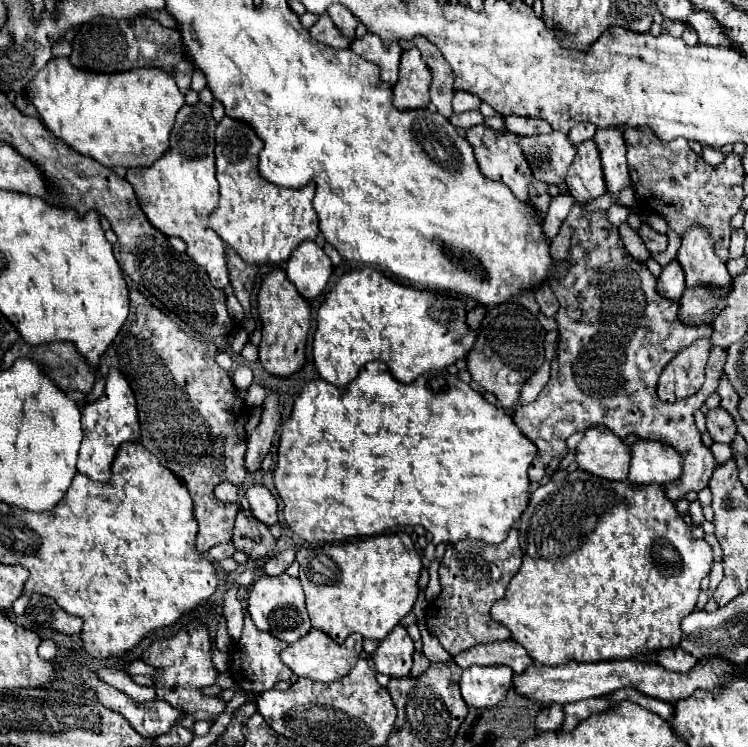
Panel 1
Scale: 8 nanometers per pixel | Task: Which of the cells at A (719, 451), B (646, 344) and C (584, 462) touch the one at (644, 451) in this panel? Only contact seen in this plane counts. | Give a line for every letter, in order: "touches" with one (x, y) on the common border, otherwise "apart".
A: apart
B: touches (671, 447)
C: touches (629, 463)

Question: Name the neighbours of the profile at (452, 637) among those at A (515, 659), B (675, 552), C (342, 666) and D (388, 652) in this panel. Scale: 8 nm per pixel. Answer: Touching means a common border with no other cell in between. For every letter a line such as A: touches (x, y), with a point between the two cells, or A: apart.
A: touches (480, 644)
B: touches (507, 586)
C: apart
D: apart

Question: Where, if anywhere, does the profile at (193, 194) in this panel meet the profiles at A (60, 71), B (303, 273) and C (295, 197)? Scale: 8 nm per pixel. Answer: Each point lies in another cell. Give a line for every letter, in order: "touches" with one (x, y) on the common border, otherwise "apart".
A: touches (168, 142)
B: apart
C: touches (219, 192)

